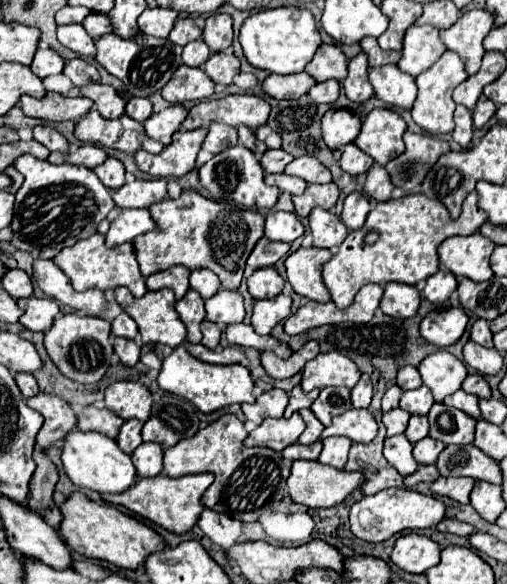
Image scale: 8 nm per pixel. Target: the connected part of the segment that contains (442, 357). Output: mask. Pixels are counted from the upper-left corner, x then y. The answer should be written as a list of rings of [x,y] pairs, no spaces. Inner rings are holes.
[[[438,350],[434,354],[428,354],[420,362],[418,372],[422,376],[424,386],[432,390],[436,402],[442,402],[446,396],[454,394],[466,378],[464,362],[452,356],[448,350]]]

